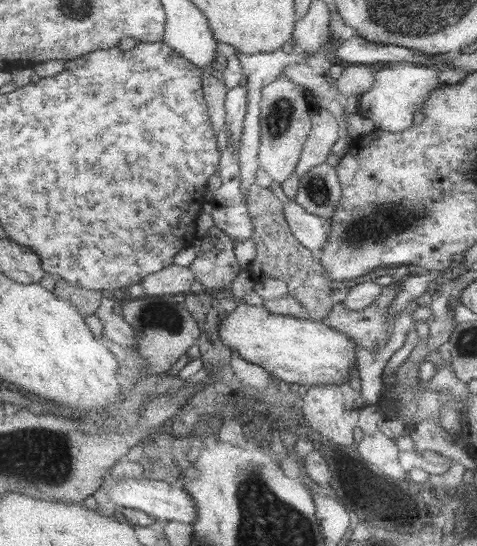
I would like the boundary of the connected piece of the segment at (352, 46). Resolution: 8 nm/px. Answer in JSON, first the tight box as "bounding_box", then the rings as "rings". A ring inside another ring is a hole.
{"bounding_box":[334,34,443,69],"rings":[[[355,34],[345,41],[334,41],[335,59],[349,62],[351,65],[377,64],[377,62],[410,63],[423,65],[429,69],[443,69],[443,56],[426,55],[404,46],[377,44]]]}

